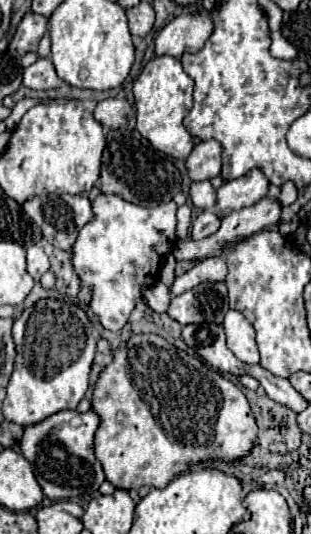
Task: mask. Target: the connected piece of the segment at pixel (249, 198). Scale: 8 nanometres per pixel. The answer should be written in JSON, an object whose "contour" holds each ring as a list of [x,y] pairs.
{"contour":[[[251,169],[247,175],[227,181],[217,189],[217,207],[219,211],[251,207],[267,195],[267,187],[265,175],[259,169]]]}

